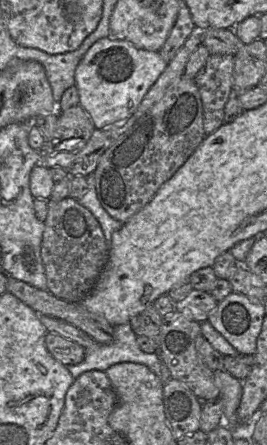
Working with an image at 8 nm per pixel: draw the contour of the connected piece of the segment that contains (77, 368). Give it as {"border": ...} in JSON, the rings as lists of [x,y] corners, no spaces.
{"border":[[[130,322],[113,326],[114,340],[110,344],[94,343],[85,348],[85,358],[77,365],[65,365],[73,377],[92,371],[106,371],[111,366],[134,362],[147,366],[156,375],[161,375],[161,360],[156,353],[144,353],[137,344],[137,335]]]}

